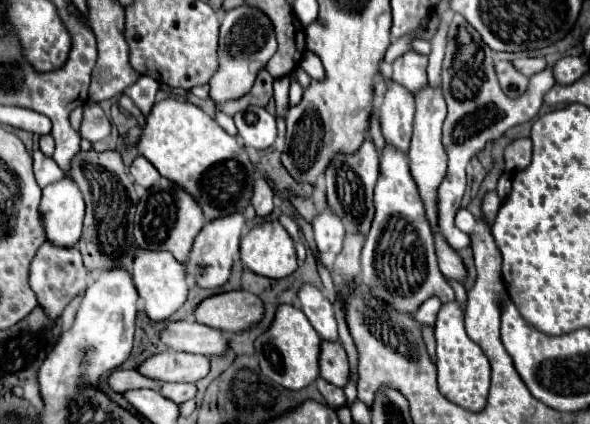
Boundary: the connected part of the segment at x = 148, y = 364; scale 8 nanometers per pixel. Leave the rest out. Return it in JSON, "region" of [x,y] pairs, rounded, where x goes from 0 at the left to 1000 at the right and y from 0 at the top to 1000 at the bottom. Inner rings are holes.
{"region":[[[283,825],[246,849],[232,873],[273,901],[334,901],[354,882],[354,844]]]}

